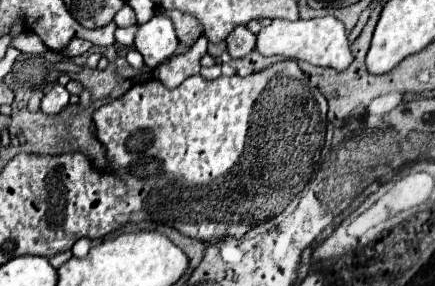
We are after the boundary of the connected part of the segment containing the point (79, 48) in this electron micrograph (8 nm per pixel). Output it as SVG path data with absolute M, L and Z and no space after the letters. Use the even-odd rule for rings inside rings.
M72 39L72 41L70 41L64 49L60 49L58 53L64 55L64 57L76 57L76 55L86 53L90 47L92 47L92 43L84 41L84 39Z

